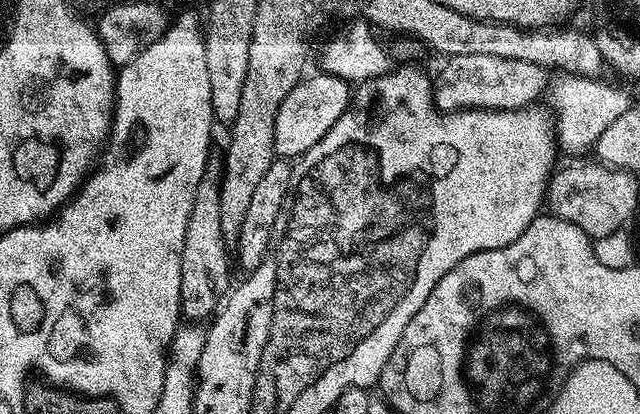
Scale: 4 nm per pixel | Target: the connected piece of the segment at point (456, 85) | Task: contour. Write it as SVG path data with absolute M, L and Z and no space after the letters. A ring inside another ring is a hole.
M453 55L442 59L443 67L433 78L435 105L444 112L453 110L516 110L521 106L535 104L547 90L548 71L529 60L502 59L501 56Z

